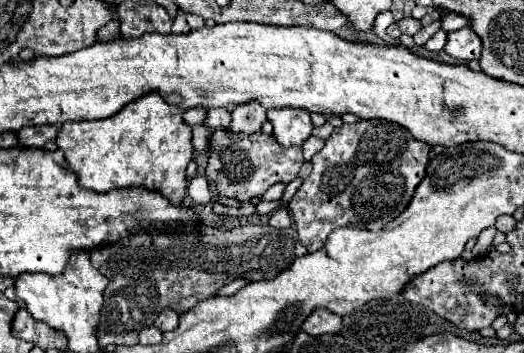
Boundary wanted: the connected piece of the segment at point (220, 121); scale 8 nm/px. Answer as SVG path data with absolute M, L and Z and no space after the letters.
M211 108L209 112L207 112L207 118L205 118L205 122L207 122L207 126L211 128L211 130L215 130L215 128L227 128L229 124L231 124L231 112L227 110L227 108Z

